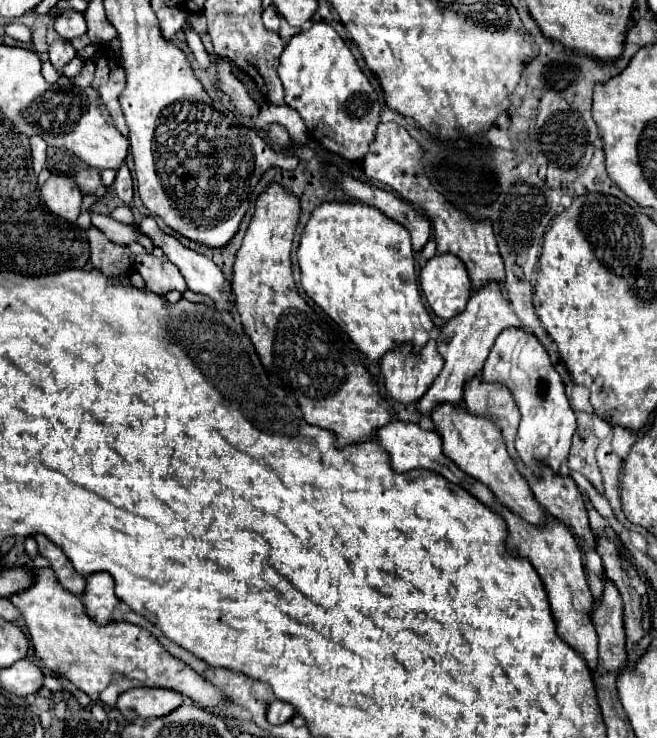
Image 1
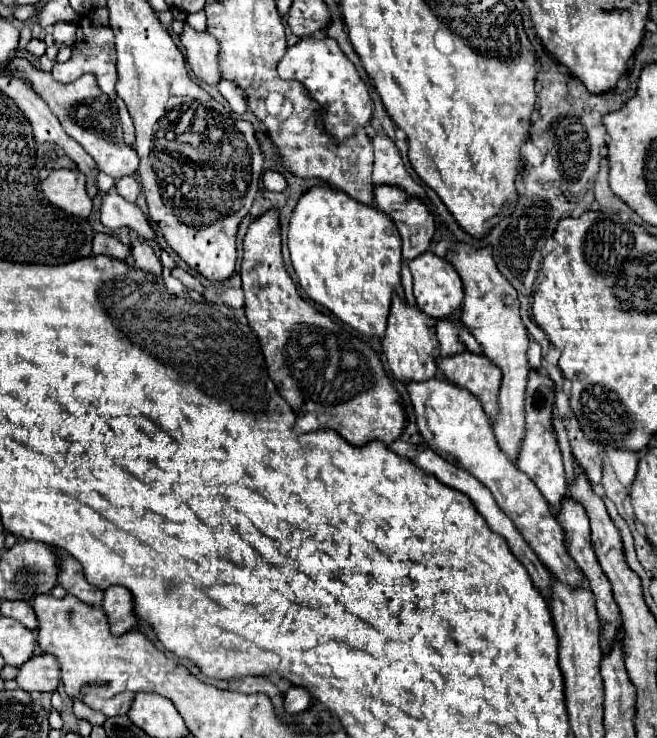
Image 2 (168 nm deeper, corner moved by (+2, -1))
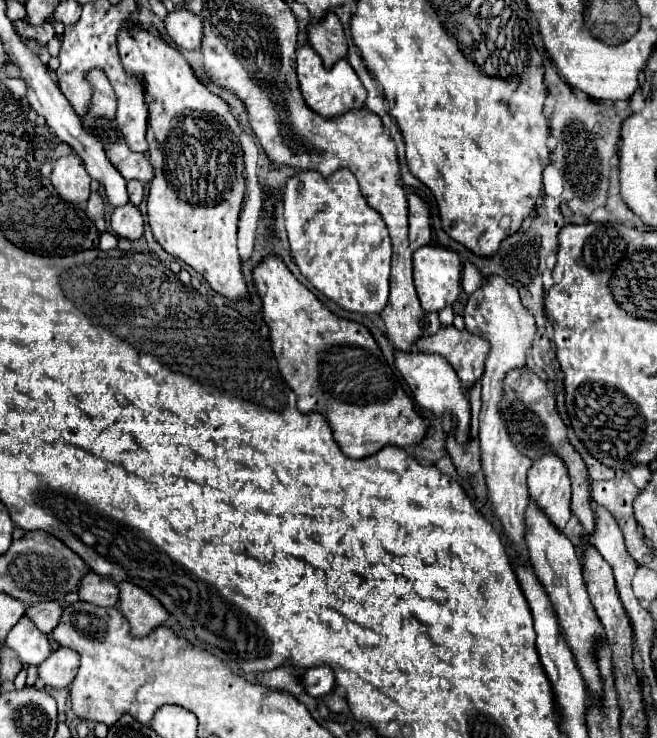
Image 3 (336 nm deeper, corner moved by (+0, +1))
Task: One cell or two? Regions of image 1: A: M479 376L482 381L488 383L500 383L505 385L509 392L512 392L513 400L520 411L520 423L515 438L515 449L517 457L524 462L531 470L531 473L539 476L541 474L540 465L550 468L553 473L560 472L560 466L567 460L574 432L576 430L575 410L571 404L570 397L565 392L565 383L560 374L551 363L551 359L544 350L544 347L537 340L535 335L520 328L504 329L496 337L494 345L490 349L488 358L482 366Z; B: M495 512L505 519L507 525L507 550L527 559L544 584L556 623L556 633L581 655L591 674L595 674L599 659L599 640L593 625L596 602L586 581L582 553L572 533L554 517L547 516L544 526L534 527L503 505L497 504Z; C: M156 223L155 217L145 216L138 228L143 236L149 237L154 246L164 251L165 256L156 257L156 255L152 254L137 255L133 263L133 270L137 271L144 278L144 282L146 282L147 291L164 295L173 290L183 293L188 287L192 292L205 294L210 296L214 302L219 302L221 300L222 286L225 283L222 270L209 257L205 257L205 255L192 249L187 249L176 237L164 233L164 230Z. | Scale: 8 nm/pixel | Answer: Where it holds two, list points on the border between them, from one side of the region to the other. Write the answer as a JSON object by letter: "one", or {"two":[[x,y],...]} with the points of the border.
{"A":"one","B":"one","C":{"two":[[164,257],[176,267],[187,286]]}}

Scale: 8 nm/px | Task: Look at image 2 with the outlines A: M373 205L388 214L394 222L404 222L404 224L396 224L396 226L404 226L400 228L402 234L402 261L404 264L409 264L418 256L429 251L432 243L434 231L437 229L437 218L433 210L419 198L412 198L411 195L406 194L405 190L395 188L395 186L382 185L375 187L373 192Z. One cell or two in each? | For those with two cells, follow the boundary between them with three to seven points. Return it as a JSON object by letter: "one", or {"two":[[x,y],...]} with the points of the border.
{"A":"one"}

